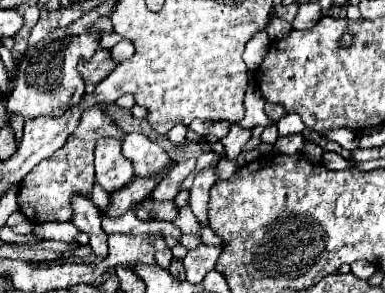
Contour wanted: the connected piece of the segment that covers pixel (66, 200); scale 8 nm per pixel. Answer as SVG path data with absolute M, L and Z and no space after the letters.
M103 105L89 107L83 111L79 125L69 135L67 143L57 153L53 153L49 159L37 163L35 169L25 175L25 179L19 183L19 211L31 223L69 221L71 219L71 197L75 193L91 195L91 183L95 177L93 149L95 149L97 139L101 137L125 139L125 131L103 113Z

